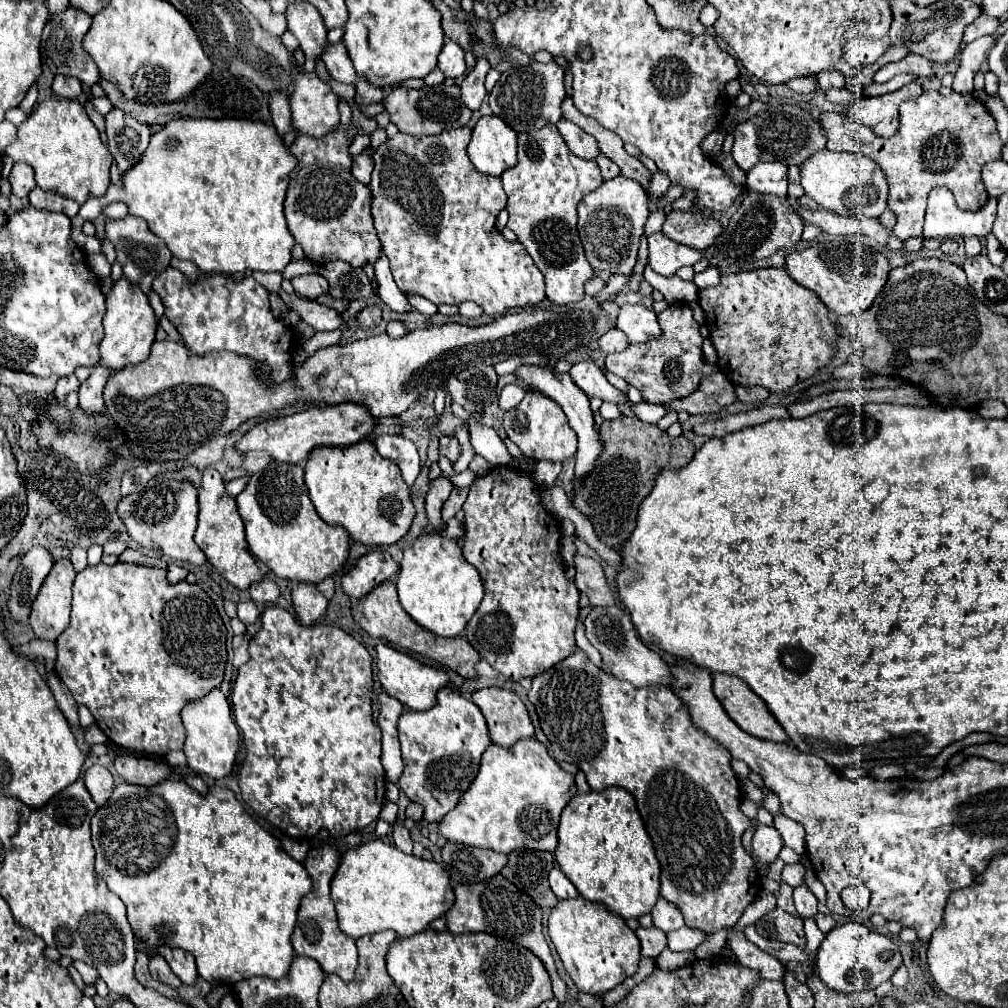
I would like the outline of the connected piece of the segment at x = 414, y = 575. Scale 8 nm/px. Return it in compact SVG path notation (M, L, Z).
M444 533L422 535L412 545L404 547L396 585L404 611L418 625L442 637L462 635L466 621L474 615L484 597L484 585L476 567L464 559L456 541L448 539Z

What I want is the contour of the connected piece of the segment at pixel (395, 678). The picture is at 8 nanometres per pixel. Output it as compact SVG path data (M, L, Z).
M384 643L376 645L376 667L378 667L380 685L384 687L384 691L414 711L424 711L424 709L432 707L438 689L448 685L448 673L446 671L424 665L424 663L412 659L410 655L400 653L398 649L384 645Z

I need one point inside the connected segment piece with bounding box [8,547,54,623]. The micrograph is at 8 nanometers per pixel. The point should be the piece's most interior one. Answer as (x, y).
(36, 564)

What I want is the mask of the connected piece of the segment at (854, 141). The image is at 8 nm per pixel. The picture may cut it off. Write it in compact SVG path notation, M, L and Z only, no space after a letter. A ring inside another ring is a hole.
M924 91L920 97L904 101L900 107L900 127L888 139L874 135L870 127L842 113L822 113L820 123L830 151L860 153L882 167L890 185L888 209L896 213L894 235L904 241L922 233L926 199L936 185L952 189L956 205L962 211L978 211L986 205L988 193L980 179L980 169L984 163L1000 159L1002 141L992 113L970 93L942 97L938 91Z

